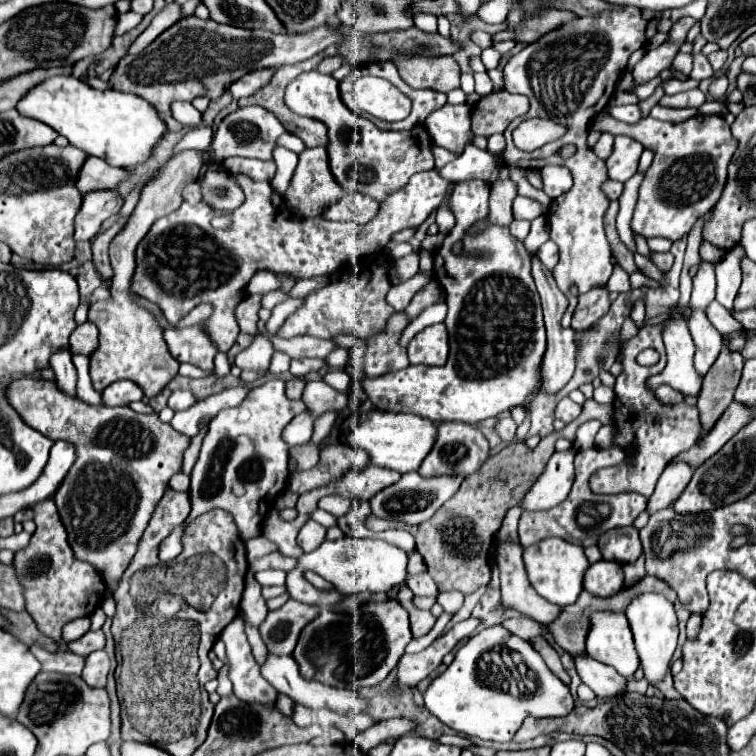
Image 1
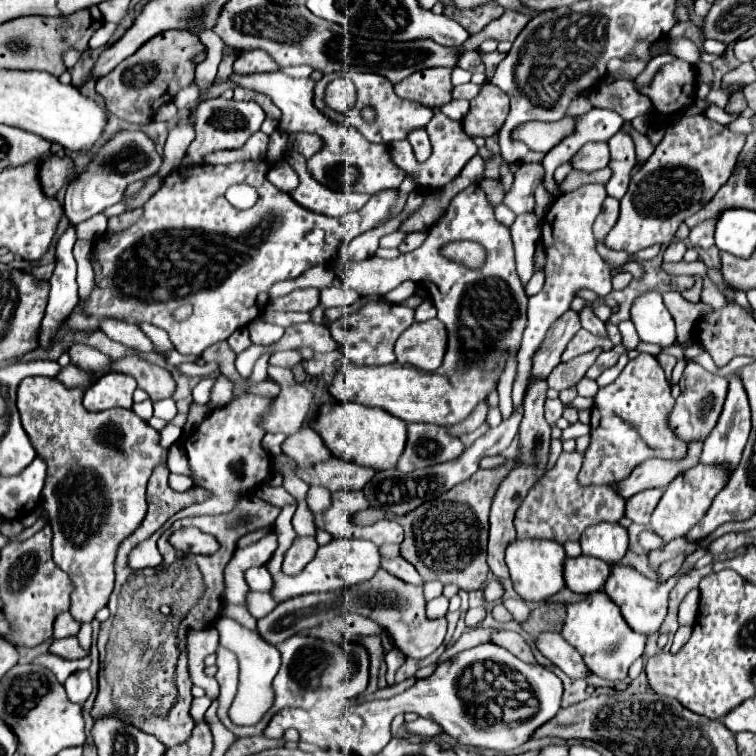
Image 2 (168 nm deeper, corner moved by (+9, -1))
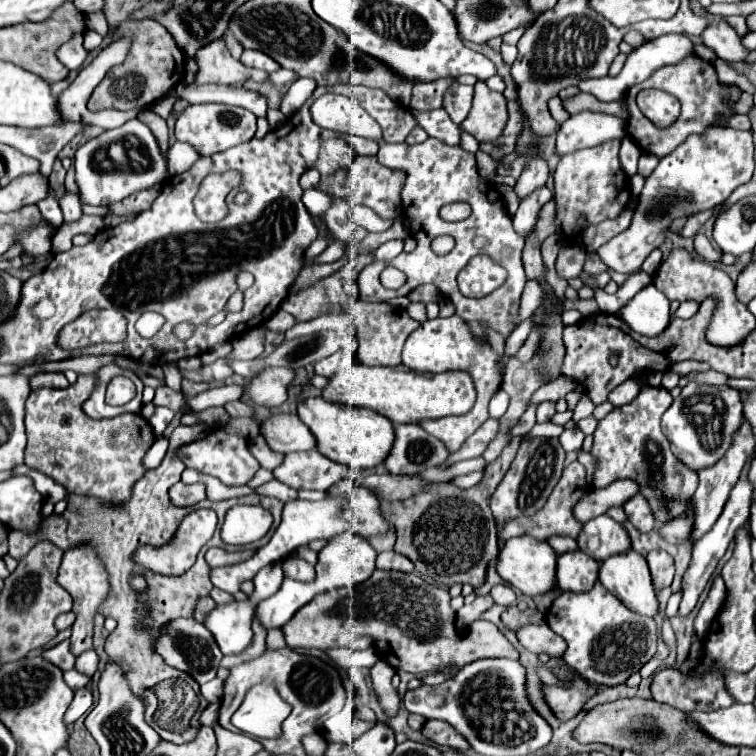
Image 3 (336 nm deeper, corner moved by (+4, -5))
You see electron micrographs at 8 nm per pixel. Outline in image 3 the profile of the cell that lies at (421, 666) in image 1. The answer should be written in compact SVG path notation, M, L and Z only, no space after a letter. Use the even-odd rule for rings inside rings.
M499 584L491 590L491 596L495 600L495 604L501 604L501 606L511 606L515 602L515 592L507 586L507 584Z

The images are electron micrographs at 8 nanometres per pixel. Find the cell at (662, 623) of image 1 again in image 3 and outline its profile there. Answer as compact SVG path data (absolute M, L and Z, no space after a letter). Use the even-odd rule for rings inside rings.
M633 548L603 560L599 566L599 582L631 612L651 618L657 614L657 596L647 560Z

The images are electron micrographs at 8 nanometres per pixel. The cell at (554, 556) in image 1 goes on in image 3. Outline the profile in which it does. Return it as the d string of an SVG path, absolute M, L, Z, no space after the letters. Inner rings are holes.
M515 536L509 538L499 556L497 556L497 574L513 588L521 590L527 596L545 594L555 584L555 566L557 566L557 554L547 542L539 542L533 536Z

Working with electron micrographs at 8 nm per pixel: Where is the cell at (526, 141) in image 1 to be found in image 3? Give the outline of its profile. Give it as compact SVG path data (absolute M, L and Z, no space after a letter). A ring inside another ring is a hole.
M709 128L705 134L689 136L675 152L665 156L655 172L647 178L629 230L597 248L597 256L613 272L637 272L643 260L659 244L663 244L663 236L675 218L719 206L737 186L751 180L753 168L755 160L751 132L735 128Z

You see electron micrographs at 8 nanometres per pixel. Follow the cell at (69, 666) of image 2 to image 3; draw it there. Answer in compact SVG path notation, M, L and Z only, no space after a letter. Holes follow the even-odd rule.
M69 670L69 672L65 672L65 682L67 682L73 690L79 690L79 688L83 688L83 686L89 682L89 678L87 678L85 674L79 674L77 670Z

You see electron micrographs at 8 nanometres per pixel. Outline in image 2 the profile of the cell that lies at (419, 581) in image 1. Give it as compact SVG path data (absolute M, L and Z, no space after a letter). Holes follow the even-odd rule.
M404 558L382 560L382 568L388 570L392 576L396 576L396 578L408 582L408 584L416 584L416 586L422 586L422 584L424 584L422 578L420 578L420 574L416 572L416 568L414 568L410 562L406 562Z

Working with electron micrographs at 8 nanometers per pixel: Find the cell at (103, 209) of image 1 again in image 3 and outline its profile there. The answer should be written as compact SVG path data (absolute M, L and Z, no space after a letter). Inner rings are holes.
M137 118L125 122L119 128L105 130L101 136L91 138L83 146L79 146L79 150L75 152L73 166L77 170L81 202L91 206L119 202L137 190L145 190L163 182L169 176L167 164L159 152L155 136Z

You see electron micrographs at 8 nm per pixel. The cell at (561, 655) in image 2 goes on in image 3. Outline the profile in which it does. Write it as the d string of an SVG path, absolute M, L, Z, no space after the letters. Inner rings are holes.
M525 624L515 634L517 634L519 644L535 654L545 652L551 658L561 660L565 652L565 640L557 636L547 624Z

